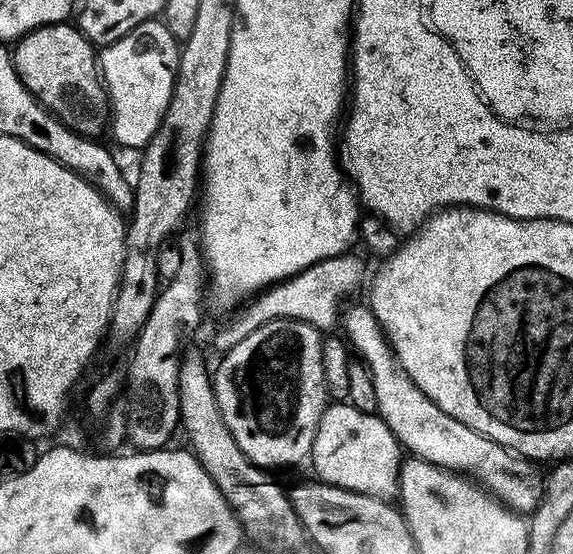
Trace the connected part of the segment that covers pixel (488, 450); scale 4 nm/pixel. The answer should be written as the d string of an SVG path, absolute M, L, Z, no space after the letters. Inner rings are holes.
M371 305L350 306L342 314L343 337L355 353L356 350L360 353L357 354L359 361L367 366L374 380L374 393L378 395L375 413L394 432L401 447L409 455L471 476L513 512L535 510L544 498L545 471L540 471L535 461L517 456L508 447L490 440L485 434L470 429L466 424L454 420L454 416L442 412L438 404L430 400L430 396L426 396L422 388L418 388L418 384L414 384L406 368L402 368L395 352L388 345L388 337L378 324Z

